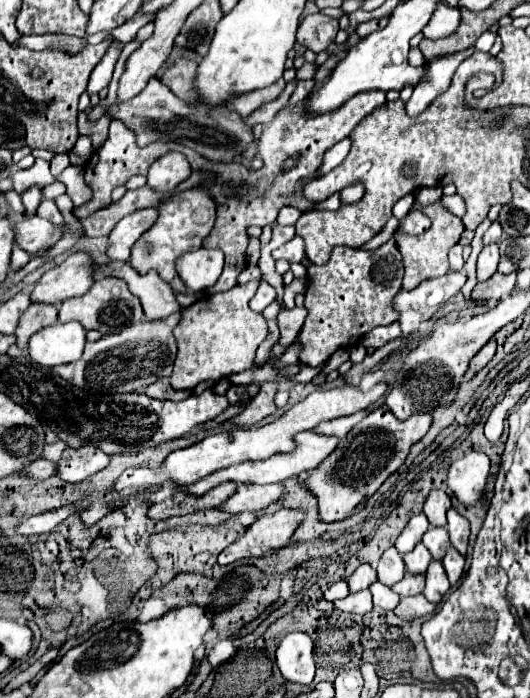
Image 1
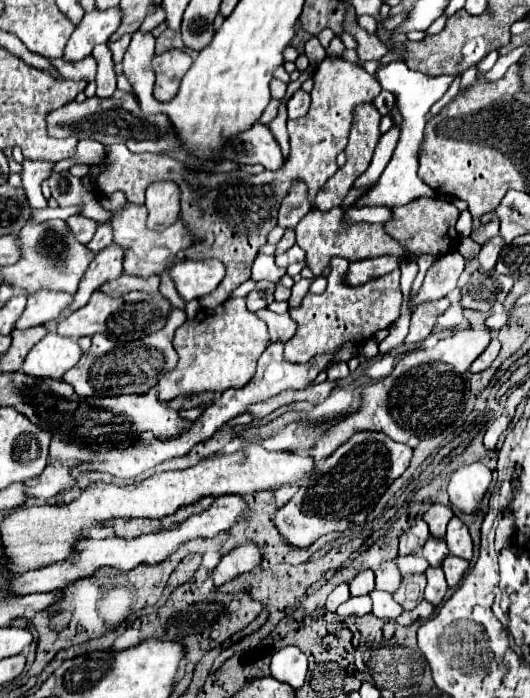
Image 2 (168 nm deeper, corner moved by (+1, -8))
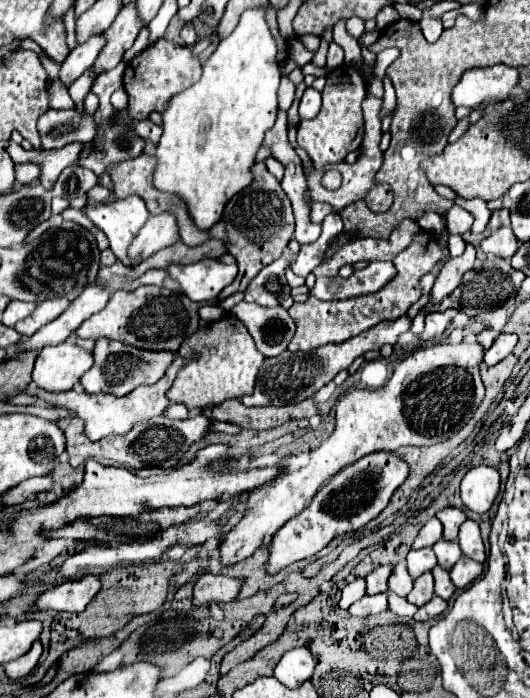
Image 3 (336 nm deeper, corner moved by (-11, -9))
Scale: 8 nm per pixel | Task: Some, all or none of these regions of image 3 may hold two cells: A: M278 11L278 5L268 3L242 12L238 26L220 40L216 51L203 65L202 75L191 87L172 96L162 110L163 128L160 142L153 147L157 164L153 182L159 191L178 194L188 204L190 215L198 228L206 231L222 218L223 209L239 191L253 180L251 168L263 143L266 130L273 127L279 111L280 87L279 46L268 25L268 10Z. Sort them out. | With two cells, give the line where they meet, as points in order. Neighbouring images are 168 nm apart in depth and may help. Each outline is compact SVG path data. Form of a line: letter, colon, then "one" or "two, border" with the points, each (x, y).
A: one

